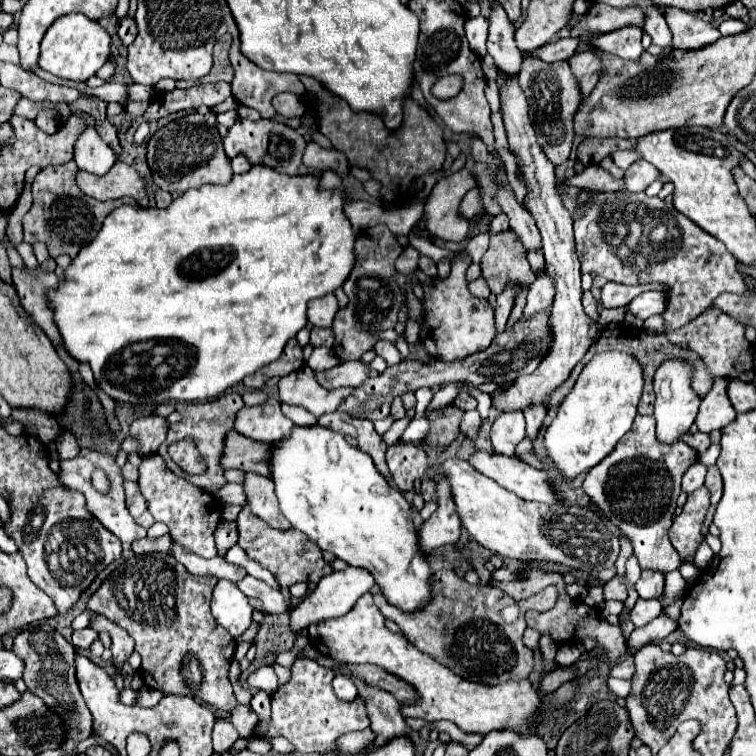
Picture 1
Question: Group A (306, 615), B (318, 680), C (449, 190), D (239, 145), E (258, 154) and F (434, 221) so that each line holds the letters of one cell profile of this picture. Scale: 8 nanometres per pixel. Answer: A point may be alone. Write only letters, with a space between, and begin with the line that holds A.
A
B
C F
D E

